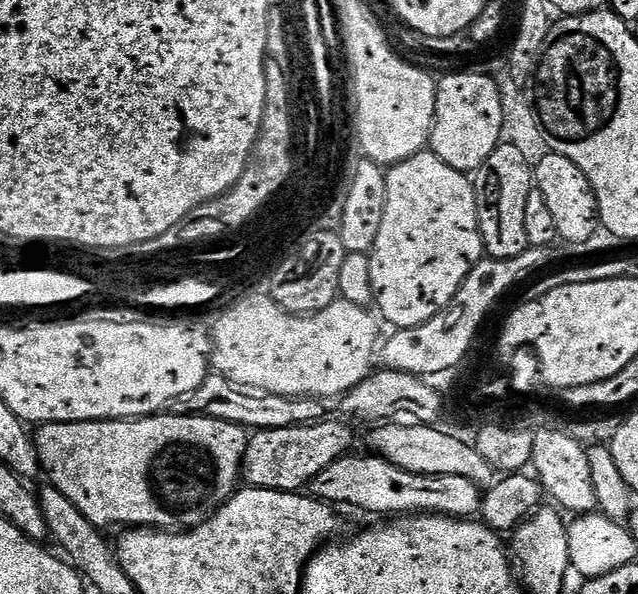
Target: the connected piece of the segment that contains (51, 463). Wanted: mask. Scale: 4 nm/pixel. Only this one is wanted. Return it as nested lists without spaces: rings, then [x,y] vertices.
[[[152,415],[150,417],[140,417],[138,419],[128,419],[126,421],[53,421],[50,423],[43,423],[38,426],[39,430],[34,430],[33,440],[35,443],[35,449],[39,452],[39,464],[42,472],[47,473],[46,480],[50,484],[57,487],[57,491],[61,491],[61,495],[65,495],[65,499],[69,499],[69,503],[73,503],[73,507],[77,507],[77,511],[81,511],[81,515],[85,515],[85,519],[89,519],[89,523],[98,525],[100,527],[106,527],[106,525],[123,525],[119,527],[146,527],[148,529],[166,529],[168,531],[186,531],[188,529],[196,529],[198,525],[204,525],[210,517],[218,511],[224,503],[231,496],[237,492],[237,486],[241,481],[241,470],[243,467],[243,456],[245,455],[245,447],[247,446],[247,438],[249,436],[248,430],[242,429],[240,425],[234,425],[233,423],[225,423],[221,419],[216,417],[209,417],[206,415],[170,415],[171,417],[163,417],[167,415]]]

